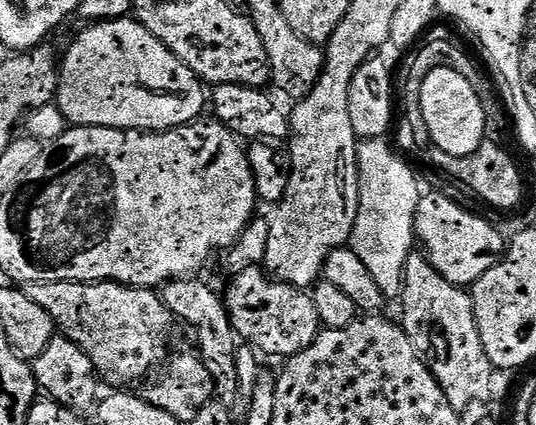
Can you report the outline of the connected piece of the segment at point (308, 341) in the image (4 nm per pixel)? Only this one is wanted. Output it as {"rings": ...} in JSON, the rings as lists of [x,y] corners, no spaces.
{"rings":[[[261,267],[246,269],[237,273],[236,280],[231,282],[230,290],[224,296],[230,325],[243,341],[251,340],[260,351],[270,356],[289,358],[300,354],[316,342],[324,327],[313,295],[281,278],[269,280],[262,271]]]}

